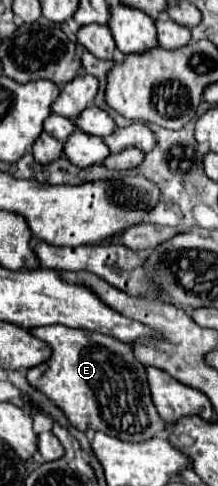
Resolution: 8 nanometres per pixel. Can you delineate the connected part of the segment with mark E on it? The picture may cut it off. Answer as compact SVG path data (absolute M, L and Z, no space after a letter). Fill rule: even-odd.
M64 325L34 327L30 333L46 341L52 355L42 365L28 369L26 379L34 389L44 393L58 409L62 409L76 429L102 431L122 441L146 441L158 431L164 431L164 421L150 399L144 365L134 359L128 343L98 331L72 329Z

